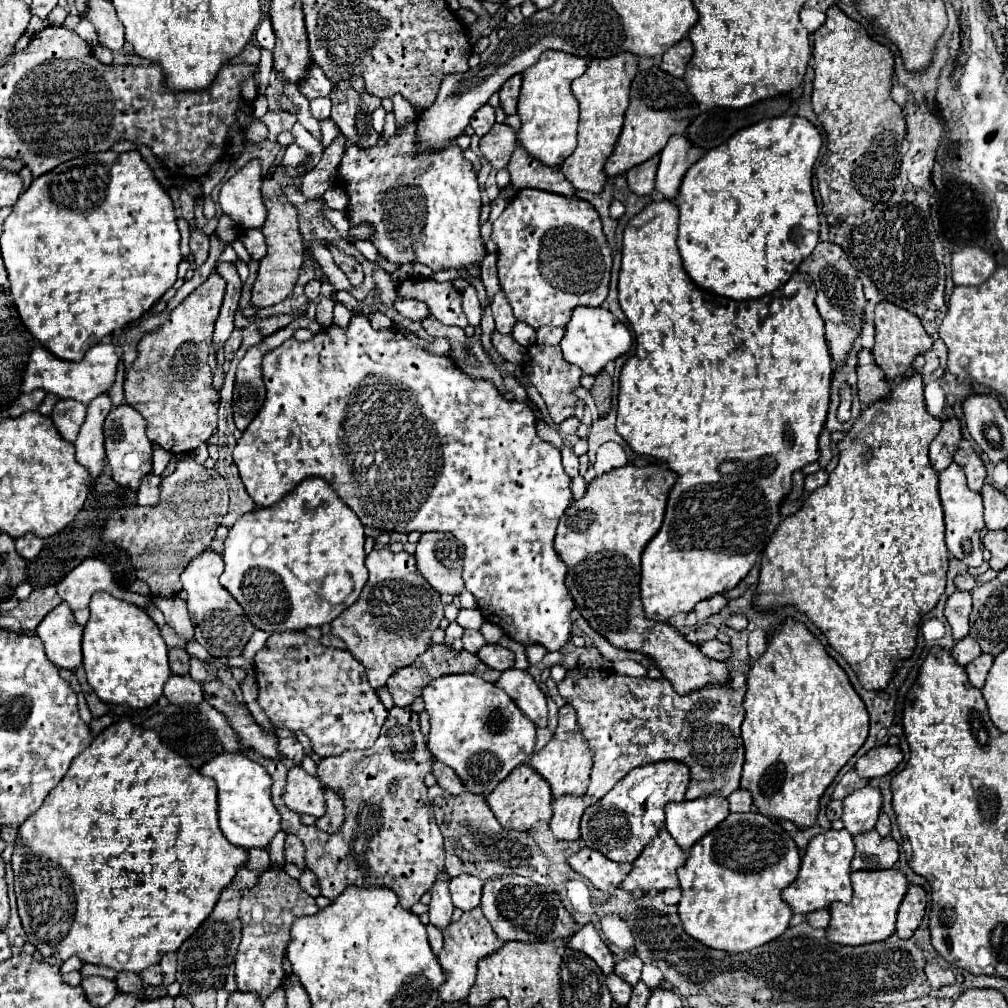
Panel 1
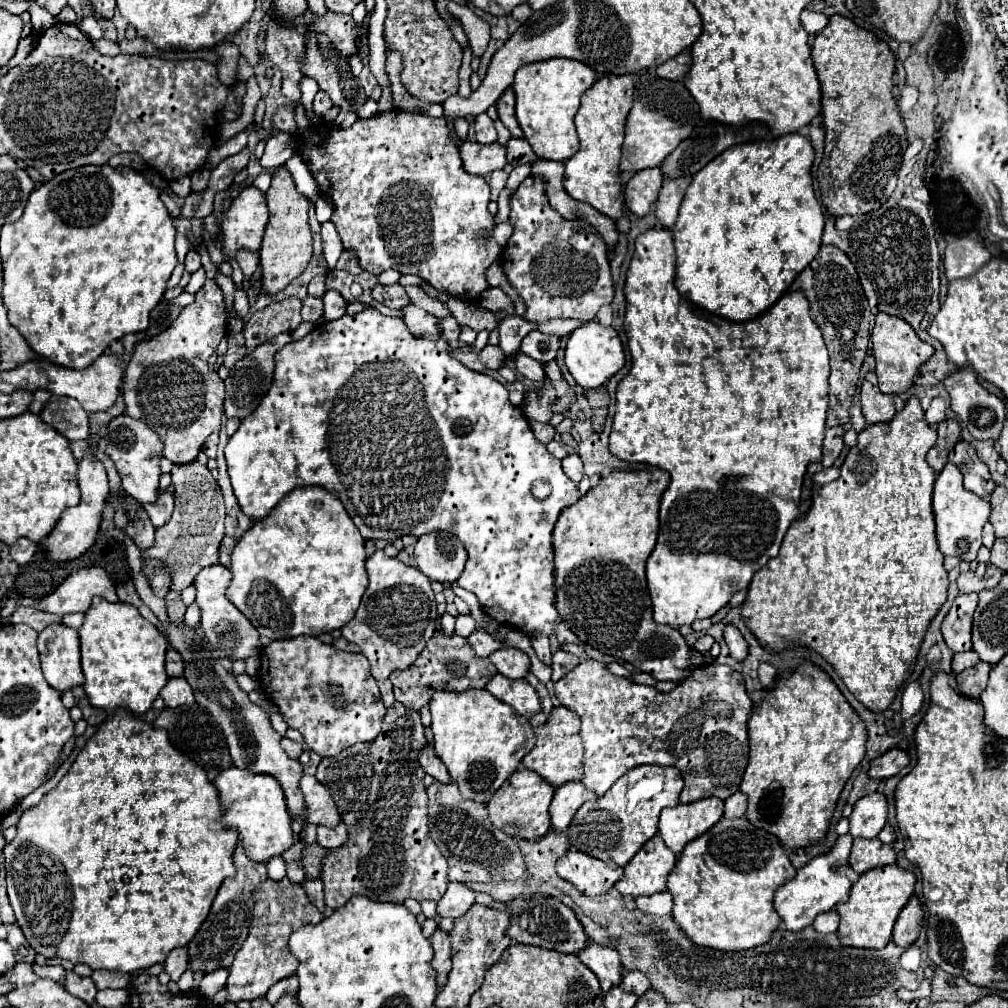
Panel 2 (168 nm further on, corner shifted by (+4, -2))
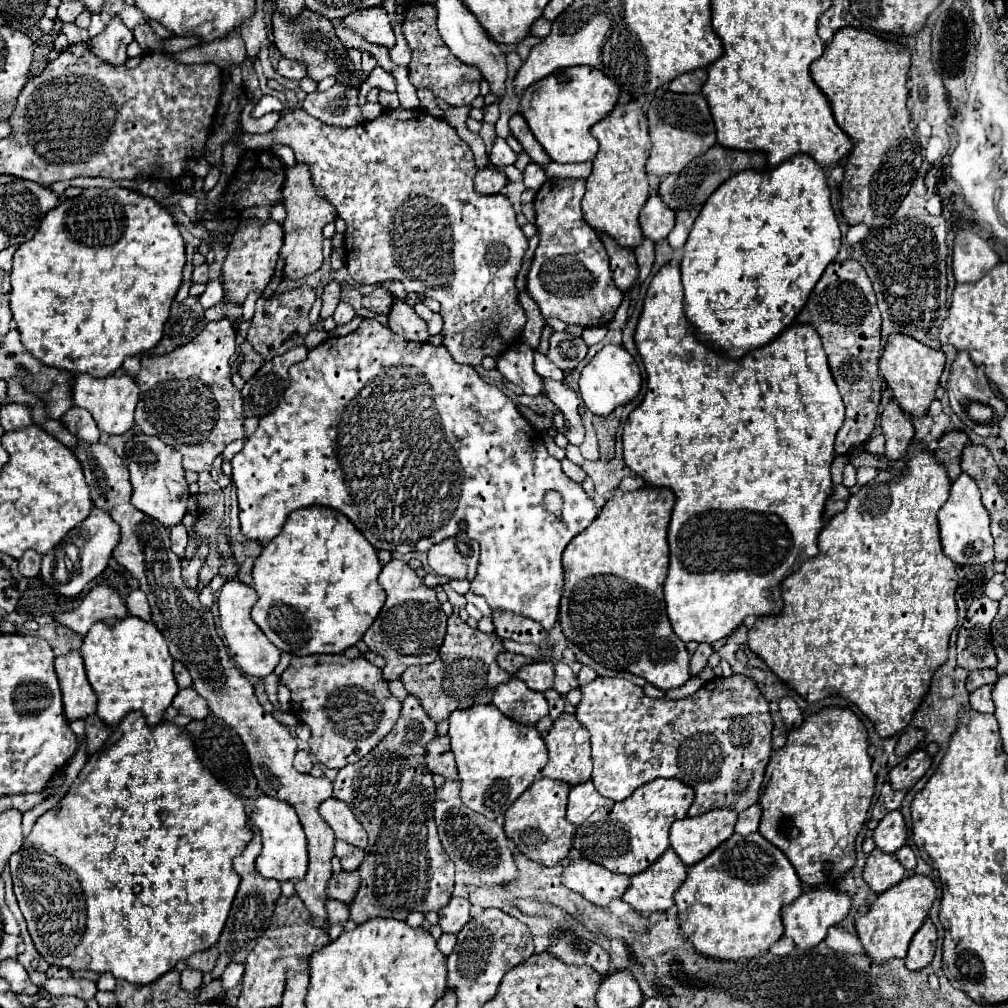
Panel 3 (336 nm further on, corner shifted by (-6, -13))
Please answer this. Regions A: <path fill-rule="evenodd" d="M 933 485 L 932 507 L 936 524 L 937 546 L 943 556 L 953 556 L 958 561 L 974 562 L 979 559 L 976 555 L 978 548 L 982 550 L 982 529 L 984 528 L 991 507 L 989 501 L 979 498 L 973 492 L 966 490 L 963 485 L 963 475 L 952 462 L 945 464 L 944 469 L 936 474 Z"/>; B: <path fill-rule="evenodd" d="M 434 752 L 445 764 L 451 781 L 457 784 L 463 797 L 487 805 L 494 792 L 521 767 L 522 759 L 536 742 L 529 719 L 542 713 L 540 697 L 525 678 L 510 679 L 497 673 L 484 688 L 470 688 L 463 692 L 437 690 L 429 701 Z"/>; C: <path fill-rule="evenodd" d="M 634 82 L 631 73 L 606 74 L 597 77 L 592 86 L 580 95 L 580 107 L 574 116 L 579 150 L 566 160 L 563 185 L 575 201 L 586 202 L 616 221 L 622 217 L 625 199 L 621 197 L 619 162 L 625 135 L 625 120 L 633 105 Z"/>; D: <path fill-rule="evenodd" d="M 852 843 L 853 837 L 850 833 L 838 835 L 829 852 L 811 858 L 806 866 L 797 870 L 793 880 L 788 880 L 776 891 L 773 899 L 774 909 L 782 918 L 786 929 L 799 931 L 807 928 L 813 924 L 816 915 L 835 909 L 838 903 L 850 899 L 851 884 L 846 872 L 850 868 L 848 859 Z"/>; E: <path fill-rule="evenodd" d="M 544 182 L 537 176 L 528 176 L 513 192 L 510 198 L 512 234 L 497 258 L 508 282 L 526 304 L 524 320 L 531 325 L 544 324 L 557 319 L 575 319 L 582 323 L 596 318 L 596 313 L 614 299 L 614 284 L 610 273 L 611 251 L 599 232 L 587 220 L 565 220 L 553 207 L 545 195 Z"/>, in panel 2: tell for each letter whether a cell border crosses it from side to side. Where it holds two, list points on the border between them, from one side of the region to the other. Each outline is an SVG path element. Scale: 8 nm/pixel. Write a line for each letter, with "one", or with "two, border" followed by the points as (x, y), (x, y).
A: one
B: two, border (485, 689), (507, 703), (528, 719)
C: one
D: one
E: one

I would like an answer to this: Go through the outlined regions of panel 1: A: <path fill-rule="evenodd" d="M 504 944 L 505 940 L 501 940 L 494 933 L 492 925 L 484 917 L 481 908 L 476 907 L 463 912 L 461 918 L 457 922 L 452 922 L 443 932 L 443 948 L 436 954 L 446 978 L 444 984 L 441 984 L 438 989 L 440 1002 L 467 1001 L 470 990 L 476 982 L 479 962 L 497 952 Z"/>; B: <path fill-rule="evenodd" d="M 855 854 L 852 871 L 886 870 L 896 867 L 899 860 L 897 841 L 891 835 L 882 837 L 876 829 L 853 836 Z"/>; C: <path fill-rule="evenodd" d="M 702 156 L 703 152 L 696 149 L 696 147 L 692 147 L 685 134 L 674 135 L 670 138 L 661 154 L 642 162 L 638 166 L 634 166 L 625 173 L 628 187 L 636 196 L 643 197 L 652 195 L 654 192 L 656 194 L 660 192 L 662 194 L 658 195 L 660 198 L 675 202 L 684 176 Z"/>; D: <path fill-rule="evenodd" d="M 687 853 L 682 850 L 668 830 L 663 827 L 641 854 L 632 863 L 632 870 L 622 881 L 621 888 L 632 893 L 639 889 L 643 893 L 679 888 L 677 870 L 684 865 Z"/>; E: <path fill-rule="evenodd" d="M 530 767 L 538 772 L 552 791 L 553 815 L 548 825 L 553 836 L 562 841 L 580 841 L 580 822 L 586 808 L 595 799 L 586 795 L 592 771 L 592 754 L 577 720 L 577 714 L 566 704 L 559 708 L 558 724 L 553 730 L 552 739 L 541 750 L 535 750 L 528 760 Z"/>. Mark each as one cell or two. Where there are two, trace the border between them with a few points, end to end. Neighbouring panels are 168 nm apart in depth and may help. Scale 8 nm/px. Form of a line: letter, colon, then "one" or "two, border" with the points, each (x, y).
A: one
B: one
C: two, border (659, 155), (654, 179), (655, 191)
D: one
E: two, border (585, 794), (564, 794), (553, 799)

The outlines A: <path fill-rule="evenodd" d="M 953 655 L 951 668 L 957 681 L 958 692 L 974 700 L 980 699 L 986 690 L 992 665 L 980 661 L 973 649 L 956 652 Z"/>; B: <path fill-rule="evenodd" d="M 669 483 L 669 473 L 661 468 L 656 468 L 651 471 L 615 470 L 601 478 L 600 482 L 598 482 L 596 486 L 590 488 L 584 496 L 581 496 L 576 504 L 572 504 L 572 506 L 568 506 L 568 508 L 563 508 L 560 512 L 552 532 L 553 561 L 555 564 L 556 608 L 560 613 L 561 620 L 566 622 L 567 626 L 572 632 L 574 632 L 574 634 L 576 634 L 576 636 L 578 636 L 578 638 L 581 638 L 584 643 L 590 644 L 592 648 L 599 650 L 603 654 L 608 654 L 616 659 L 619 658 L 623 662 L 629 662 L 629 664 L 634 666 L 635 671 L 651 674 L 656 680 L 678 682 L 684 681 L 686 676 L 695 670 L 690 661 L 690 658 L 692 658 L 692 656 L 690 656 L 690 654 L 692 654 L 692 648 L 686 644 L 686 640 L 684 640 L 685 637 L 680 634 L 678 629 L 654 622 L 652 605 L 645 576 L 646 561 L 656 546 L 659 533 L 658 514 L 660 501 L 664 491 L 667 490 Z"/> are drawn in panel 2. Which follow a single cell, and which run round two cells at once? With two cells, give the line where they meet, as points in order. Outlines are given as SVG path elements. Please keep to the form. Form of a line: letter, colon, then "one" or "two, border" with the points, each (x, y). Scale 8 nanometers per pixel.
A: two, border (981, 661), (966, 667), (954, 675)
B: one

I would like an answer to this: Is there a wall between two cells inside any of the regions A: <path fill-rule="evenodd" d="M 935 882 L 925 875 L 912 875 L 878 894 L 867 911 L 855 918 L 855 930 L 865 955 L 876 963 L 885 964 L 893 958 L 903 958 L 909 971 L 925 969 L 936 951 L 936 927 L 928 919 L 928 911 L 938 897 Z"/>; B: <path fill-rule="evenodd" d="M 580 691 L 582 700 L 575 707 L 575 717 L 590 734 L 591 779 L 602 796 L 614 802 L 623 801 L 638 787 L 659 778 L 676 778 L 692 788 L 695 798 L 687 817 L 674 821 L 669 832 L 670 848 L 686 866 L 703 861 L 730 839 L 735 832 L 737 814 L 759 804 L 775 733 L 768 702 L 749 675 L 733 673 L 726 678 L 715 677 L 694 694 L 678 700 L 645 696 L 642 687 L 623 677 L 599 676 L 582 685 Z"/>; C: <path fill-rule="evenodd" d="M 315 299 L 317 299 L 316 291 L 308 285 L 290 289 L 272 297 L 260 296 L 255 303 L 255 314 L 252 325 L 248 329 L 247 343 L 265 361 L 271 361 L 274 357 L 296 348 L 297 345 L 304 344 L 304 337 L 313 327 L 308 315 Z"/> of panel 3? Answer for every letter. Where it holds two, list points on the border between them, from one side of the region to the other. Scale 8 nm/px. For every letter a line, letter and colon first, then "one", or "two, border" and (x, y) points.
A: two, border (926, 917), (909, 942), (904, 959)
B: two, border (736, 814), (730, 808), (717, 807), (698, 816), (687, 816)
C: one

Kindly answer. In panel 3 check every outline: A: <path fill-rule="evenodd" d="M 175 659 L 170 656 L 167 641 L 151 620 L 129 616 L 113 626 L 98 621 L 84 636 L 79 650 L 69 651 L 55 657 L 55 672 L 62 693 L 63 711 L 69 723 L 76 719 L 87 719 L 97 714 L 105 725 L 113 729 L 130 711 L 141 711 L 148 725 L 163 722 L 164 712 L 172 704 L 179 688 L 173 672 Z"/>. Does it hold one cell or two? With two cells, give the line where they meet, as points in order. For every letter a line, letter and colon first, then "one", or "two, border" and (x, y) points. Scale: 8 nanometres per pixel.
A: two, border (79, 650), (86, 678), (96, 696), (97, 713)

